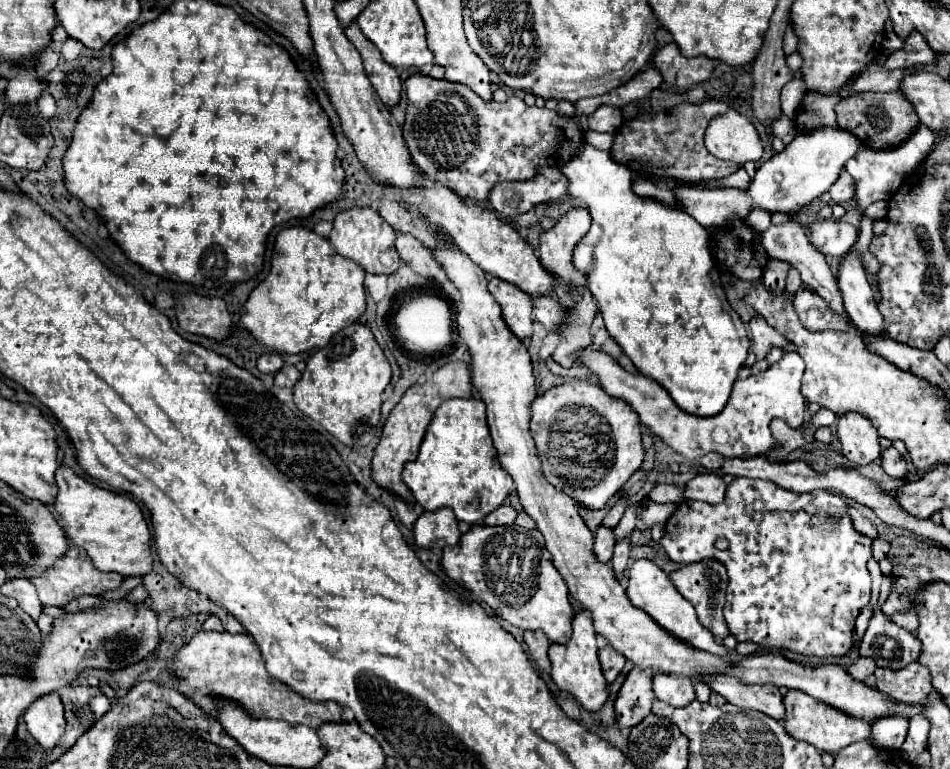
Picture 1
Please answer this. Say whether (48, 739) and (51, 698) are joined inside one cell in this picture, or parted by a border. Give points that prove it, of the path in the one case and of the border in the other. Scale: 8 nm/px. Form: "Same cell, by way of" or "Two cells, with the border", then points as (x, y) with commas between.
Same cell, by way of (53, 719)

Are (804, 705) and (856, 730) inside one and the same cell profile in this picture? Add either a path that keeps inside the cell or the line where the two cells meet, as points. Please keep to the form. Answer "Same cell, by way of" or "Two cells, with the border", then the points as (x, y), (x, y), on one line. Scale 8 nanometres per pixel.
Same cell, by way of (828, 728)

